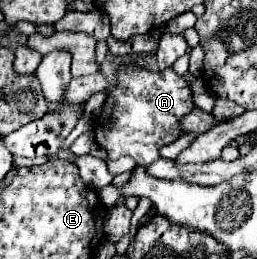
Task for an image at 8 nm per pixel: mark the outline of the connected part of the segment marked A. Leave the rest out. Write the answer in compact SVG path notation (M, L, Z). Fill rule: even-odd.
M121 63L117 79L117 85L107 91L103 109L93 121L95 141L107 151L109 159L129 155L137 161L137 165L147 167L161 157L159 149L163 145L173 143L183 133L179 121L195 107L191 89L171 67L153 73L133 63Z

